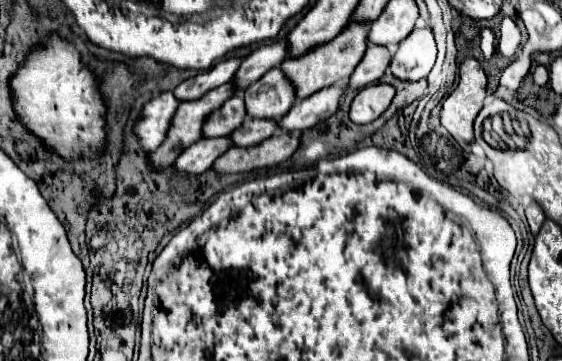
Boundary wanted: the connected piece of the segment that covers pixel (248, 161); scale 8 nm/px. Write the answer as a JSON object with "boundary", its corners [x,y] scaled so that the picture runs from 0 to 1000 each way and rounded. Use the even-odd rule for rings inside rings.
{"boundary":[[[502,363],[498,374],[488,374],[484,385],[473,385],[448,407],[413,407],[413,418],[402,418],[399,435],[384,440],[381,468],[395,479],[431,479],[463,463],[484,463],[516,440],[530,402],[530,368]]]}

